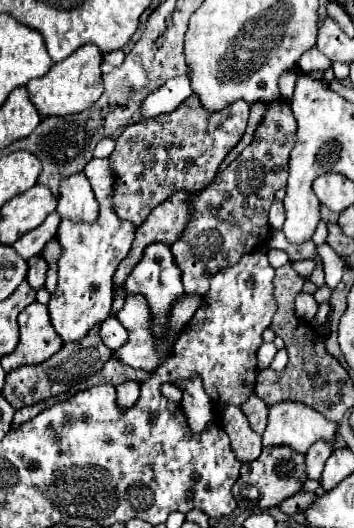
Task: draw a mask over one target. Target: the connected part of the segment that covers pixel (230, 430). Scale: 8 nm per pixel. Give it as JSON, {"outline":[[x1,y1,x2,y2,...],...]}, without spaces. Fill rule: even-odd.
{"outline":[[228,407,224,411,222,425,230,437,232,451,236,453,236,459,240,463,250,463,256,461,262,453,262,439,250,425,248,419,244,417,240,407]]}

